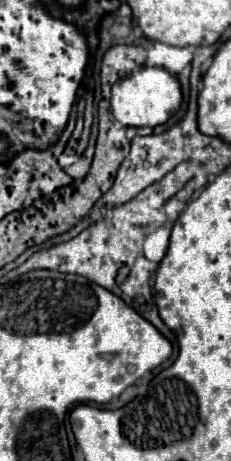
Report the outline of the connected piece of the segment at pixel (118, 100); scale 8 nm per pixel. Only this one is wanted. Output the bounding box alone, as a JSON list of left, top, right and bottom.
[112,67,182,127]

